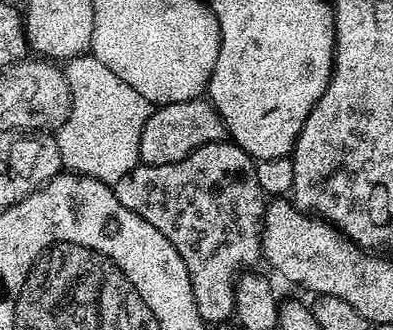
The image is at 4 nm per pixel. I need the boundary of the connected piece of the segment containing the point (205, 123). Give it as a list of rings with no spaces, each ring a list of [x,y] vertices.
[[[208,98],[192,99],[182,103],[167,103],[150,113],[139,138],[138,157],[144,166],[171,165],[183,161],[195,149],[208,143],[220,143],[226,138],[225,123]]]

